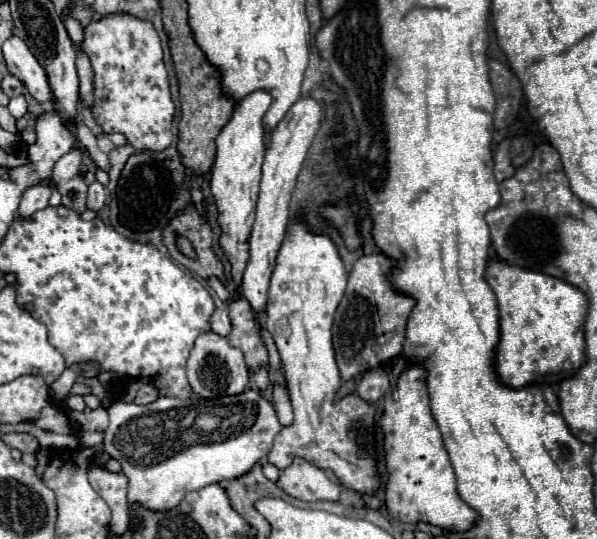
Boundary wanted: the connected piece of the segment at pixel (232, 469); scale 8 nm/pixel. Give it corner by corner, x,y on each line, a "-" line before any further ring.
247,389
241,395
207,401
159,397
149,405
137,405
119,399
109,405
109,419
103,451
123,465
123,473
129,477
129,503
143,505
149,511
169,511
177,507
189,491
241,477
269,453
275,435
281,431
273,405
253,389

